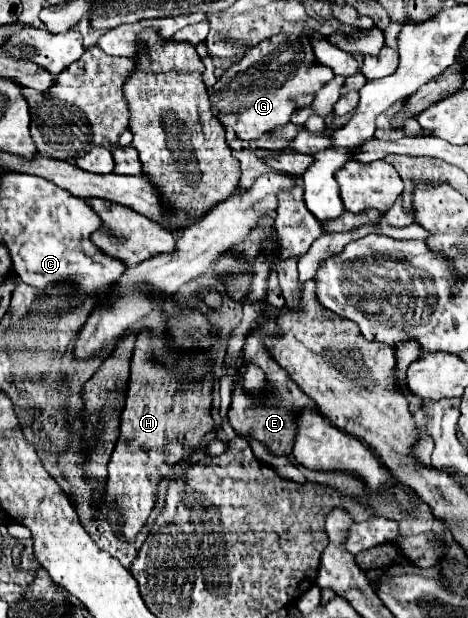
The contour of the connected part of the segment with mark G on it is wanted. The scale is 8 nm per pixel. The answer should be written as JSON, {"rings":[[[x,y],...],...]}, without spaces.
{"rings":[[[275,35],[267,41],[261,41],[259,45],[251,47],[239,61],[235,61],[213,85],[211,109],[215,111],[215,117],[225,127],[231,127],[239,139],[257,139],[263,133],[281,129],[283,125],[289,123],[289,117],[295,113],[293,99],[305,93],[315,95],[333,77],[329,67],[323,67],[323,65],[311,67],[313,61],[315,61],[315,55],[313,55],[311,43],[303,35]]]}

